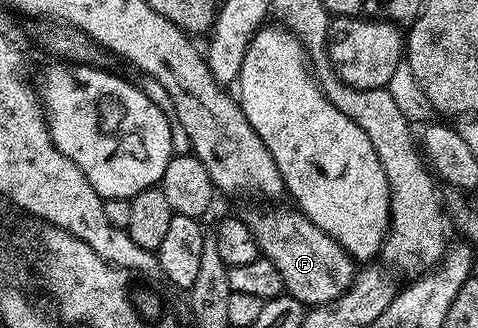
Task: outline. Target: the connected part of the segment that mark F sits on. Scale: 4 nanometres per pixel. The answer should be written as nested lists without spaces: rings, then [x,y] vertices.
[[[289,206],[281,212],[247,213],[246,219],[260,247],[261,257],[278,266],[285,293],[298,303],[315,306],[334,302],[355,280],[358,268],[348,251],[295,207]]]

